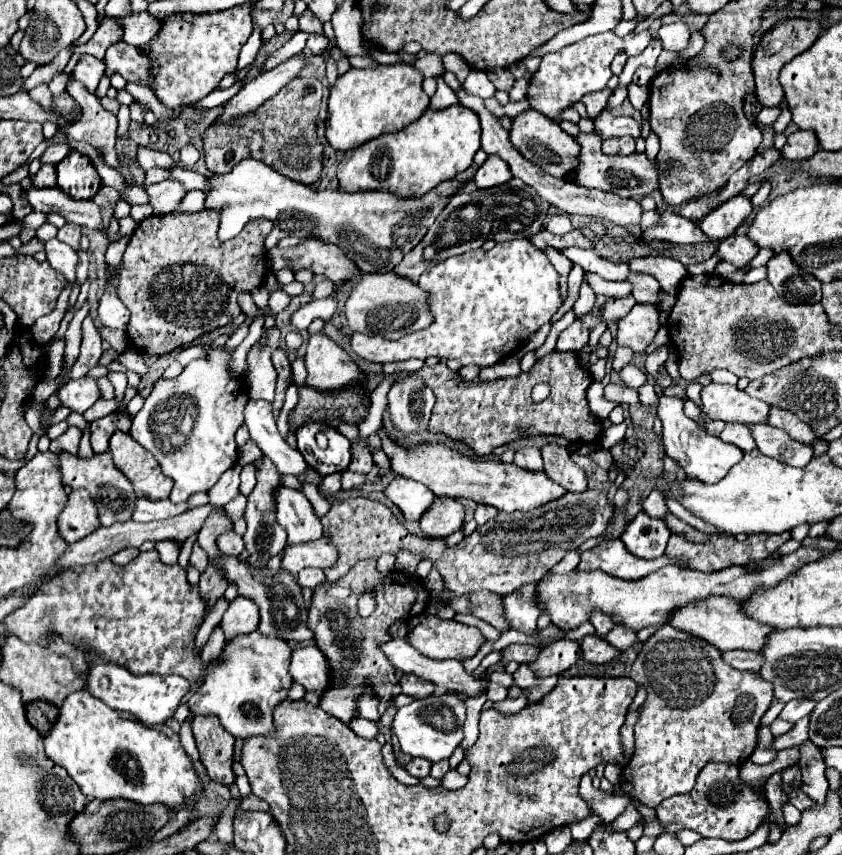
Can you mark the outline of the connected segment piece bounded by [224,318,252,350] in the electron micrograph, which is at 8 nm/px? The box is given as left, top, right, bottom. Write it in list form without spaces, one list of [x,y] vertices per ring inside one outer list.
[[[248,318],[248,322],[244,324],[244,326],[240,326],[238,330],[234,330],[234,334],[230,336],[230,340],[224,344],[224,348],[228,348],[228,350],[232,350],[232,348],[236,348],[244,338],[246,338],[246,334],[248,334],[248,326],[250,326],[250,318]]]

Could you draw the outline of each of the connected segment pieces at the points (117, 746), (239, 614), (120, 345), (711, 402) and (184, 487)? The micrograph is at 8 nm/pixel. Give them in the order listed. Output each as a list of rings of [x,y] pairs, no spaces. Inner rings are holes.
[[[86,688],[76,690],[64,698],[56,718],[56,726],[52,726],[50,732],[44,736],[44,748],[46,756],[56,764],[62,764],[88,798],[126,798],[138,804],[162,802],[168,808],[178,810],[186,802],[186,798],[192,798],[198,790],[198,776],[194,772],[192,760],[184,752],[180,736],[176,732],[172,732],[166,724],[164,728],[148,728],[138,720],[130,720],[124,714],[108,708],[102,700],[96,700]]]
[[[238,596],[234,602],[230,602],[220,626],[226,638],[254,632],[258,628],[258,606],[250,598]]]
[[[102,326],[102,328],[98,328],[98,334],[102,336],[102,340],[108,340],[114,350],[118,350],[118,352],[126,350],[128,338],[126,338],[126,334],[122,330],[112,330],[112,328],[104,328]]]
[[[708,384],[702,388],[702,412],[712,420],[728,424],[766,424],[770,406],[728,384]]]
[[[212,346],[208,350],[208,358],[190,362],[176,380],[158,380],[142,410],[132,418],[130,436],[148,452],[152,452],[154,458],[160,460],[162,472],[174,480],[174,488],[170,494],[172,502],[184,502],[196,492],[208,492],[218,482],[218,478],[238,460],[234,434],[244,424],[244,406],[248,402],[248,392],[244,388],[244,382],[230,376],[230,356],[232,352],[224,350],[222,346]],[[170,398],[192,398],[196,406],[192,432],[188,434],[188,440],[184,440],[180,446],[174,446],[170,442],[164,426],[170,410]]]

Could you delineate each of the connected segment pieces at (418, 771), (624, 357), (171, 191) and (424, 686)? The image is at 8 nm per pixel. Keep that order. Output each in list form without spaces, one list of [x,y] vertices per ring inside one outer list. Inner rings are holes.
[[[412,758],[408,764],[404,764],[404,770],[410,772],[412,776],[418,776],[418,778],[426,778],[430,774],[430,762],[428,760],[420,760],[420,758]]]
[[[616,348],[616,352],[614,352],[614,362],[616,362],[616,370],[620,370],[620,368],[624,368],[626,364],[630,364],[630,360],[632,360],[632,350],[630,348]]]
[[[178,180],[158,182],[154,186],[148,186],[146,192],[150,196],[150,204],[154,208],[154,214],[174,212],[180,206],[182,198],[186,196],[186,190]]]
[[[404,674],[400,680],[400,686],[402,686],[402,694],[414,696],[414,698],[428,698],[434,692],[432,682],[420,680],[418,676],[412,676],[412,674]]]

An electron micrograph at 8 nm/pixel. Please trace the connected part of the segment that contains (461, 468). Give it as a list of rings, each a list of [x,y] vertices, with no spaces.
[[[378,428],[378,436],[382,440],[382,450],[390,460],[394,474],[422,482],[428,486],[434,496],[448,496],[448,498],[470,498],[476,504],[494,506],[502,512],[514,510],[532,510],[546,502],[552,502],[566,494],[566,490],[552,482],[544,472],[530,472],[522,470],[516,464],[492,462],[492,460],[472,460],[470,456],[448,448],[446,444],[424,442],[414,448],[402,448],[394,440],[384,434],[384,428]]]

